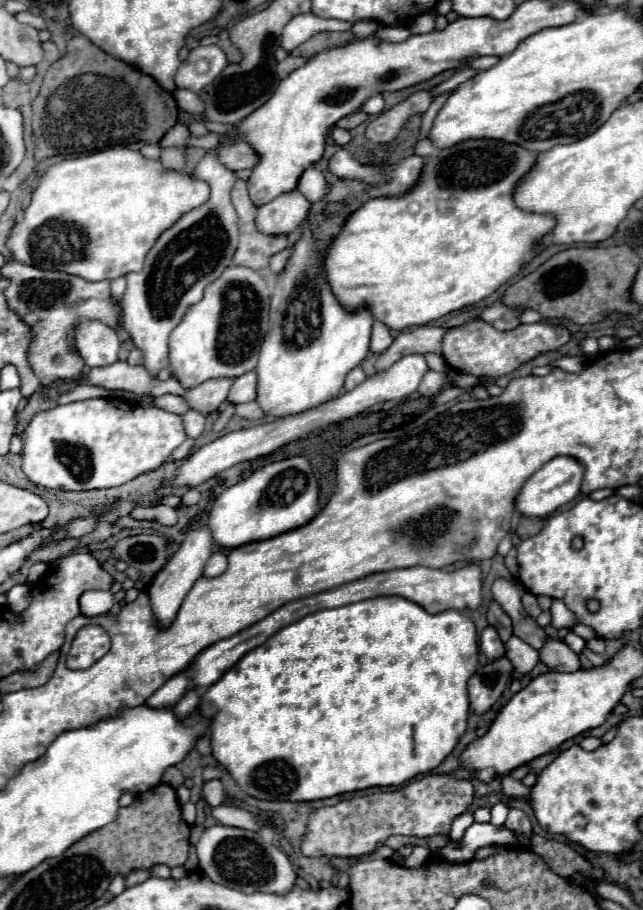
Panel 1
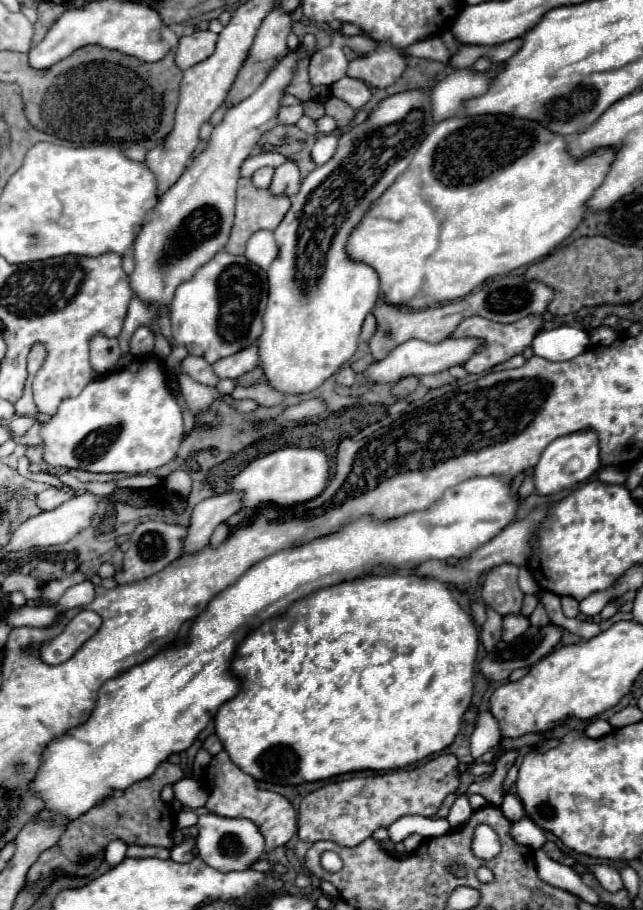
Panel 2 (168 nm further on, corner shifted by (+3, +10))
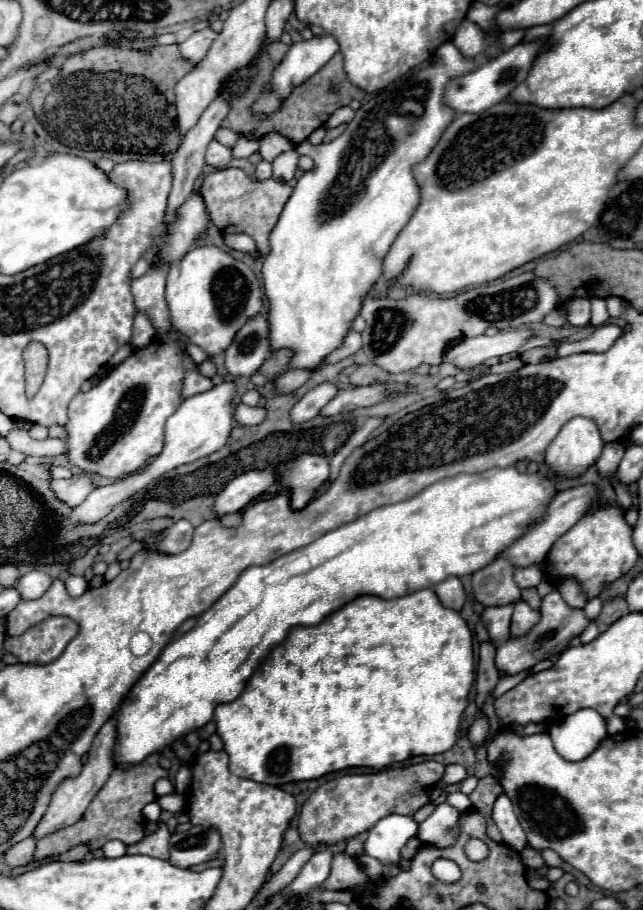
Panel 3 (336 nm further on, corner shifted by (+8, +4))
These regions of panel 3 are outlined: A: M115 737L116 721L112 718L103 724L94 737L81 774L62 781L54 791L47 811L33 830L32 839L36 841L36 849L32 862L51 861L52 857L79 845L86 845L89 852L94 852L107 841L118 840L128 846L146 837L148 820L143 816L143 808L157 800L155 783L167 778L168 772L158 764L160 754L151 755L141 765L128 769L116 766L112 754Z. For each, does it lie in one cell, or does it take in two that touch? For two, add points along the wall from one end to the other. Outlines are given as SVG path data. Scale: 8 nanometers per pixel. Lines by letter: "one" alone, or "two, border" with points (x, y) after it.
A: two, border (115, 765), (102, 787), (74, 823), (50, 832), (36, 841)

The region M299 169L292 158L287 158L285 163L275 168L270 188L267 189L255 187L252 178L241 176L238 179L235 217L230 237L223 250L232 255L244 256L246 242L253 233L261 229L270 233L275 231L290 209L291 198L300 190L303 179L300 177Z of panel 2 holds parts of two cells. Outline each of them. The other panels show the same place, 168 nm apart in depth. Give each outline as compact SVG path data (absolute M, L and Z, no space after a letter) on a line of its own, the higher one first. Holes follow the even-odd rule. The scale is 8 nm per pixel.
M287 158L285 163L275 168L269 191L274 195L292 198L300 190L303 180L299 169L292 158Z
M240 177L237 181L237 193L235 202L235 217L226 246L223 250L236 255L244 256L246 242L250 236L261 229L273 233L284 219L286 212L290 209L291 198L285 198L284 195L274 195L269 188L259 188L253 185L252 178Z

